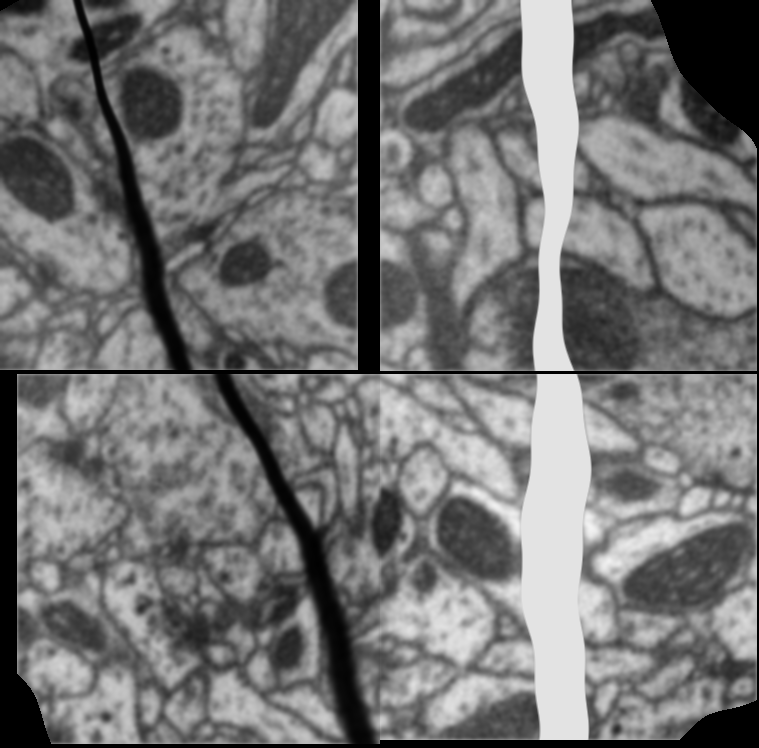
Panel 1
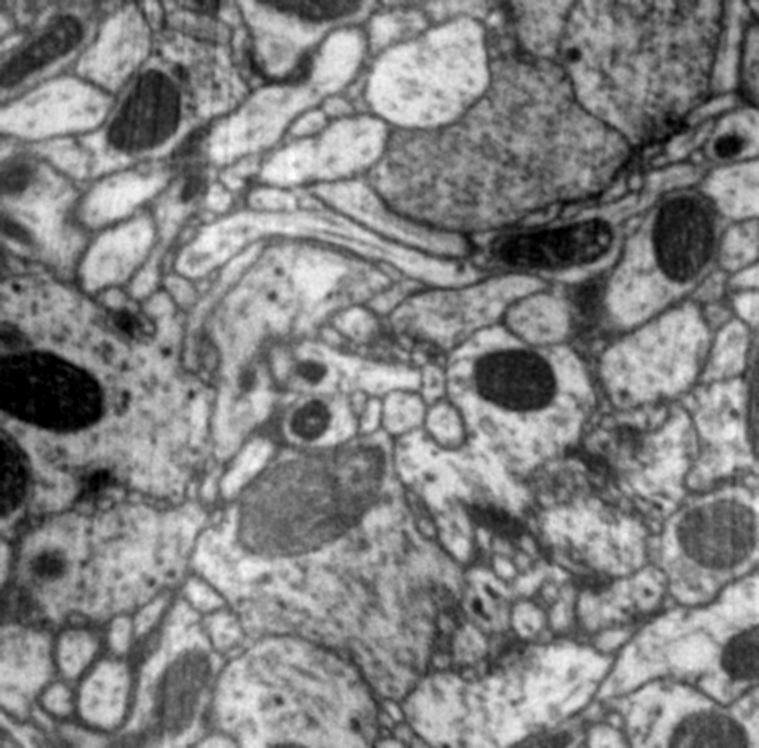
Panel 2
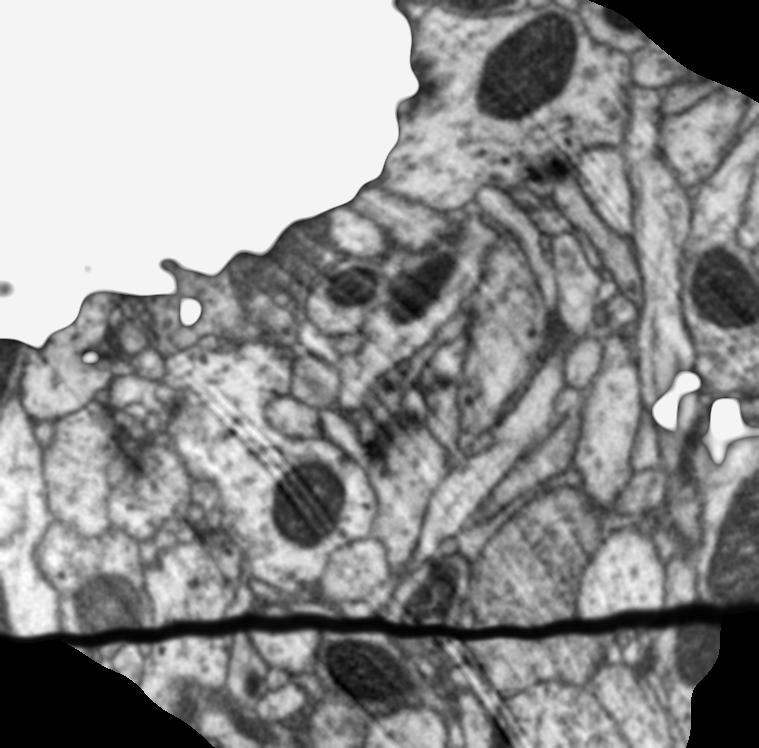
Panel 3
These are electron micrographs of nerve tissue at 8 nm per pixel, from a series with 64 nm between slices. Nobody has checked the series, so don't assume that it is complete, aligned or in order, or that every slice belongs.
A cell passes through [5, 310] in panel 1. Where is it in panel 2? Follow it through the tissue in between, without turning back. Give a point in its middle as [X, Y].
[104, 695]

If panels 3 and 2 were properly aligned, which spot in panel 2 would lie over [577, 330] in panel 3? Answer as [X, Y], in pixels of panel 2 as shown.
[255, 221]

